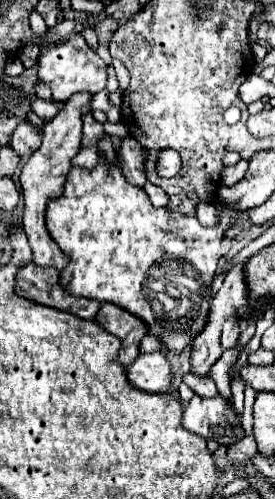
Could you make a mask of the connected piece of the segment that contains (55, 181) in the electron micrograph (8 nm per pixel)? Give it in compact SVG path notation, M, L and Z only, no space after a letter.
M79 91L79 93L71 95L71 99L67 99L63 103L61 111L49 123L45 123L45 127L43 127L43 145L39 147L39 151L35 151L35 155L31 155L31 159L25 163L25 167L21 171L21 177L19 177L23 197L25 197L23 229L27 233L31 249L33 249L33 263L37 267L53 267L59 273L69 265L71 259L51 239L51 235L49 235L49 231L45 227L45 207L47 207L49 197L55 197L55 195L59 195L63 191L67 173L71 169L71 161L81 149L83 117L87 113L91 113L91 99L93 99L93 93Z

